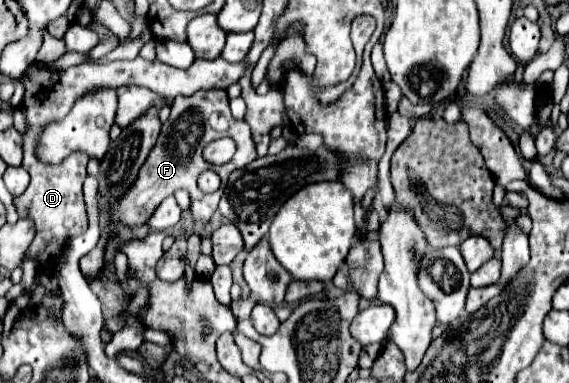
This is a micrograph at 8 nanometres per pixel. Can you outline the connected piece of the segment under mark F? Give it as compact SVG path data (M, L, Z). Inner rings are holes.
M200 89L190 97L178 97L172 103L172 113L166 123L162 123L160 137L156 145L152 147L146 163L140 167L134 183L130 189L124 191L122 197L112 199L108 205L108 217L114 227L136 227L146 225L150 215L156 211L156 207L170 195L174 195L178 189L184 189L192 197L192 217L198 229L204 227L204 223L212 217L212 213L218 209L218 201L224 193L220 187L216 193L206 195L198 189L196 179L204 169L214 169L222 177L222 185L228 183L228 175L240 167L246 167L256 159L256 149L252 141L252 133L246 121L234 121L230 107L228 107L228 95L222 89ZM220 137L232 137L236 141L236 153L234 157L224 165L210 165L202 157L204 147Z

